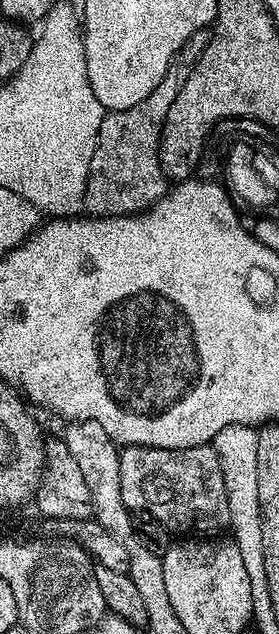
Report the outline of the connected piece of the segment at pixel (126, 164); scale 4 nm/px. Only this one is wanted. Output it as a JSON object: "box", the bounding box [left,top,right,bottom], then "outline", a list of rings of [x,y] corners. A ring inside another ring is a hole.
{"box":[83,48,197,216],"outline":[[[182,48],[173,59],[171,56],[162,81],[158,81],[150,97],[138,101],[138,105],[130,105],[130,109],[105,114],[102,129],[98,129],[94,157],[90,157],[88,184],[84,190],[83,210],[89,216],[138,215],[168,194],[170,181],[160,168],[160,134],[166,113],[170,113],[170,105],[174,105],[174,97],[178,97],[182,89],[185,74],[192,70],[197,58],[195,50]]]}

